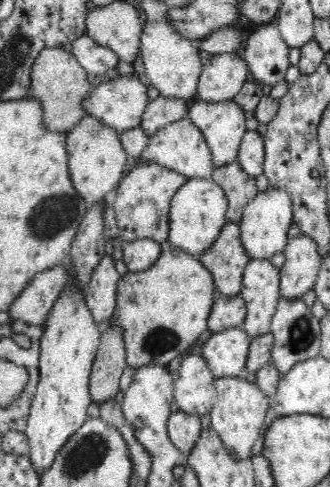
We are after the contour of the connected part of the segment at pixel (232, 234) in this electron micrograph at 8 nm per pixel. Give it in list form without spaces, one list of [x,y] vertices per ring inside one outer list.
[[[226,222],[209,250],[198,257],[213,275],[216,292],[226,296],[240,295],[245,265],[250,258],[240,241],[240,226]]]

